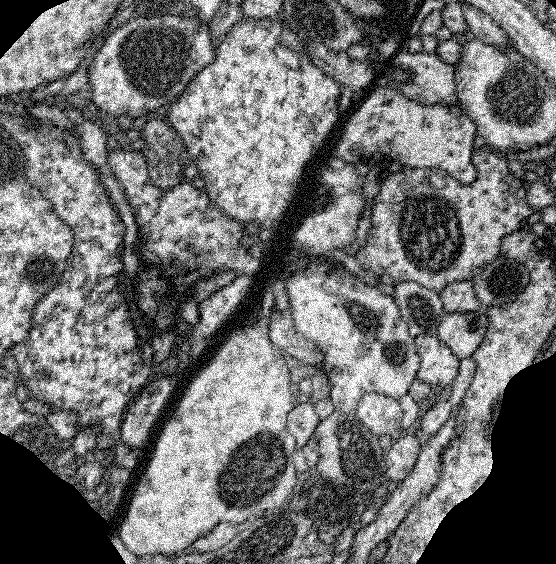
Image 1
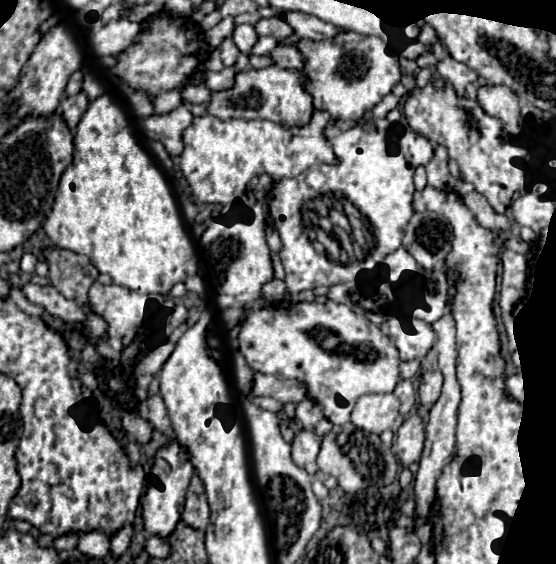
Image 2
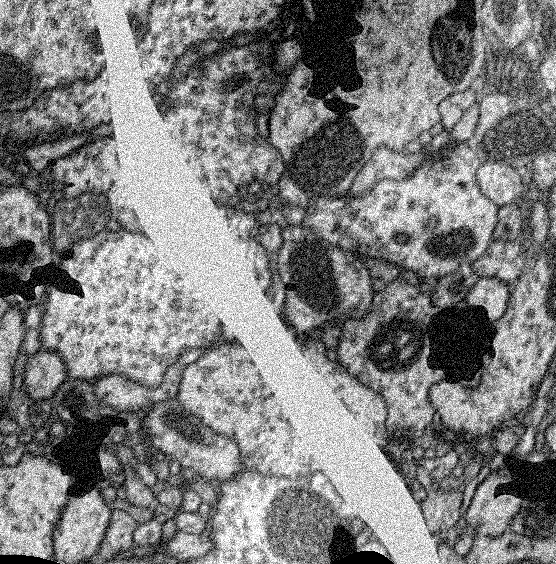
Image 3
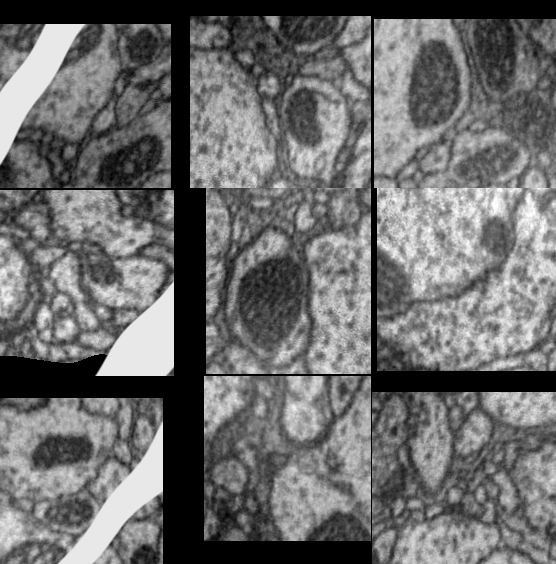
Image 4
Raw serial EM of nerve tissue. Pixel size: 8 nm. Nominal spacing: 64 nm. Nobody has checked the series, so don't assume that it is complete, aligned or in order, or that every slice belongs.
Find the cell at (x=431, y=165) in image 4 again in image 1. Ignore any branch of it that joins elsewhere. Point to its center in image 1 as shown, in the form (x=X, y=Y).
(x=302, y=421)

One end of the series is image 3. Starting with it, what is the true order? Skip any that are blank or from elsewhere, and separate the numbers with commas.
3, 1, 2, 4

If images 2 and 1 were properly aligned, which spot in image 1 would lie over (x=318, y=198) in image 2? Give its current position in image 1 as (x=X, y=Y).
(x=430, y=197)

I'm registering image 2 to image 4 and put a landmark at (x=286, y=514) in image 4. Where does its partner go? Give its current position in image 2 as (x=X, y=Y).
(x=177, y=364)

